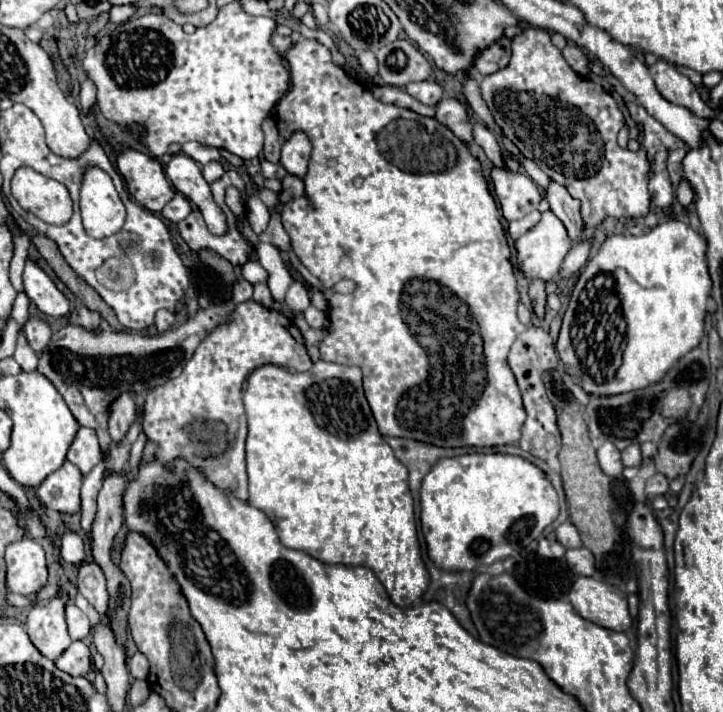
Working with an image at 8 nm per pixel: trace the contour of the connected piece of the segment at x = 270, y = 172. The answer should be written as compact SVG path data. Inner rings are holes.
M263 159L261 160L260 165L261 165L261 173L265 179L279 178L279 180L283 180L283 178L287 176L287 172L285 172L285 168L283 168L281 164L273 164Z

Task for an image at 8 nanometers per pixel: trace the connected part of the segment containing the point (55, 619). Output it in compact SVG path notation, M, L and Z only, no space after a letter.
M61 594L47 604L35 604L25 622L25 630L35 648L53 662L71 644L65 624L65 604L67 594Z

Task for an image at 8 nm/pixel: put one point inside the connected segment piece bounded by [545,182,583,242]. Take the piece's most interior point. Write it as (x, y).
(566, 208)

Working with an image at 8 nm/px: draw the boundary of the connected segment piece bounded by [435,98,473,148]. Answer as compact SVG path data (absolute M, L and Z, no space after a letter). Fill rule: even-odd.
M443 98L443 100L435 106L435 110L437 110L435 118L437 118L443 126L451 128L451 132L453 132L455 136L459 136L459 140L463 140L463 142L471 148L471 144L473 144L471 122L469 122L469 118L467 118L465 108L463 108L457 100L453 100L453 98Z

